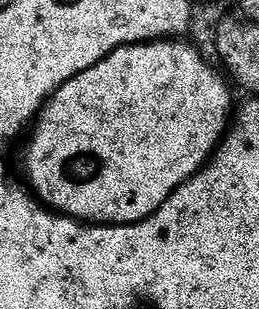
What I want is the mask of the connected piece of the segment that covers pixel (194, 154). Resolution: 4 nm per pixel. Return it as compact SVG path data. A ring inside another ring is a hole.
M172 38L152 40L150 44L126 44L123 48L113 50L113 54L109 54L101 62L97 62L97 66L79 72L72 80L65 82L43 105L42 112L33 124L35 133L27 144L28 182L26 183L30 191L52 212L62 212L63 215L72 216L74 220L82 220L85 224L136 224L153 215L186 180L203 171L203 167L214 156L215 149L222 144L223 137L229 131L229 121L233 116L232 85L218 67L215 69L213 65L207 64L206 58L193 45L183 43L187 42Z

